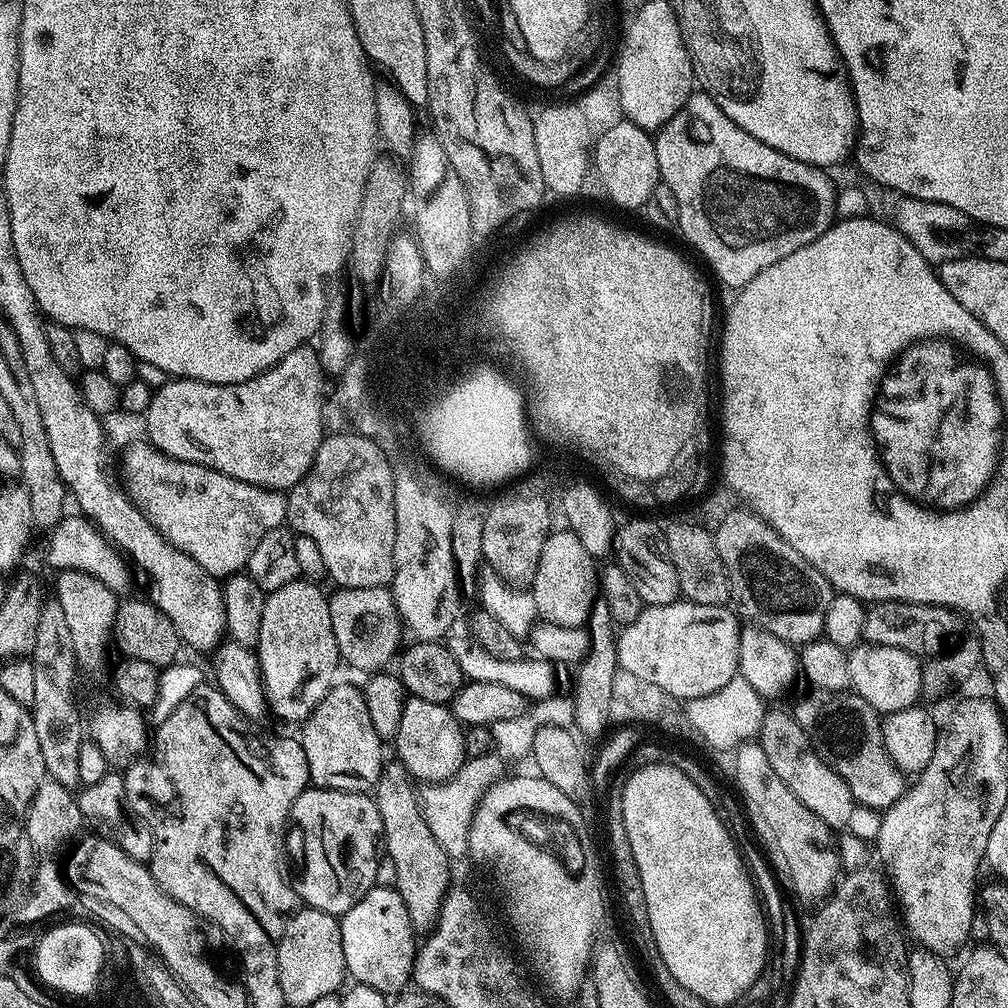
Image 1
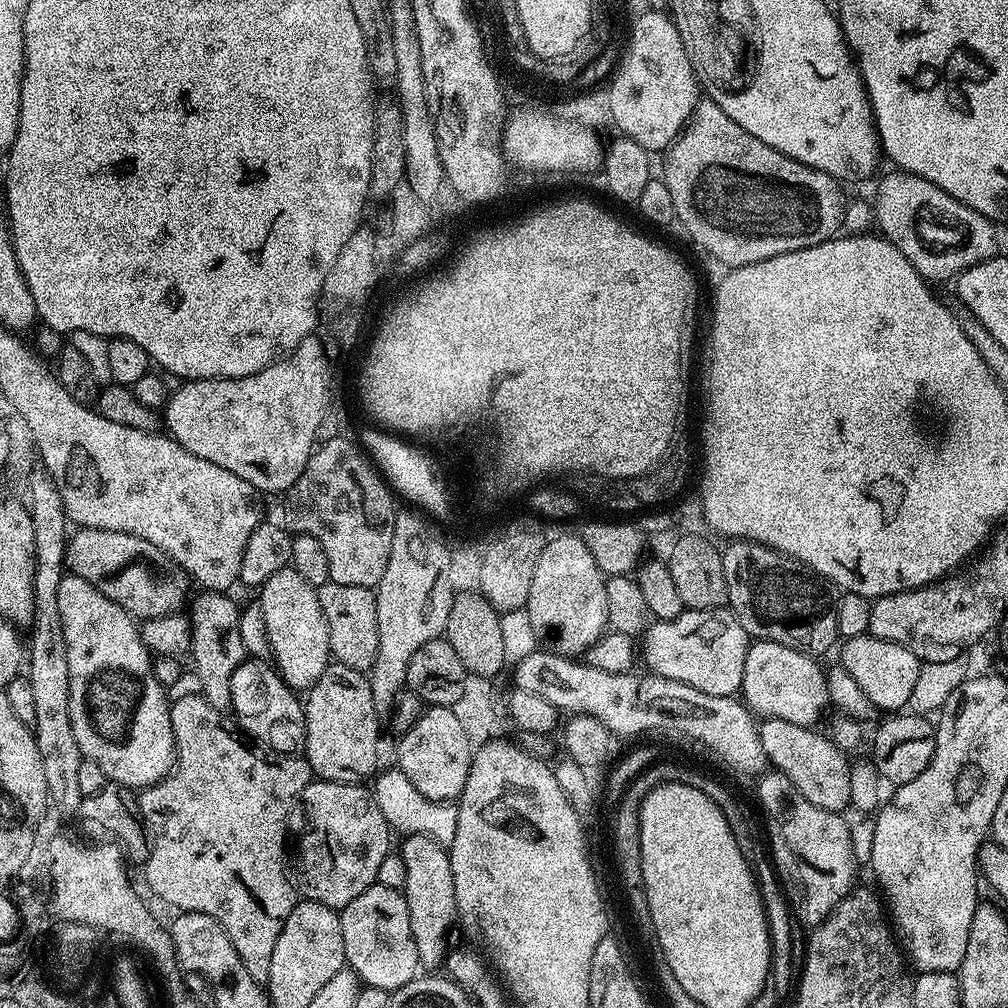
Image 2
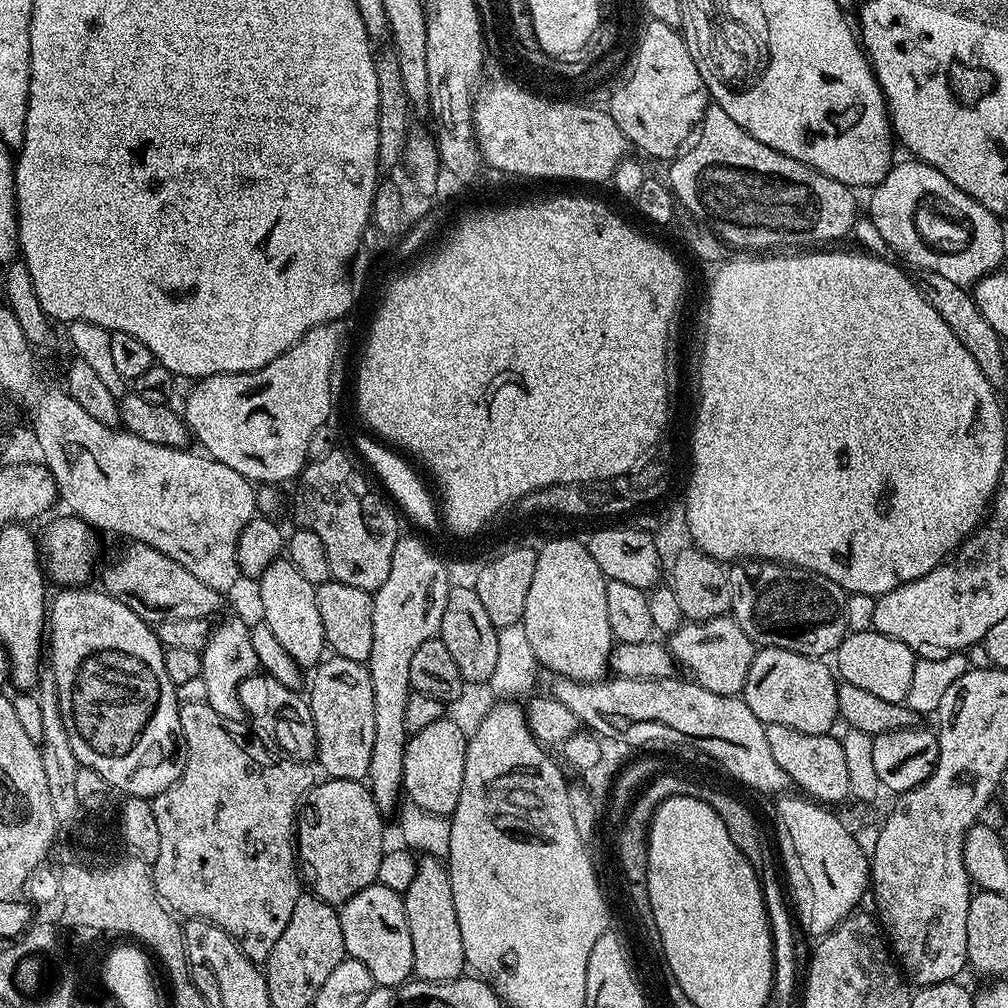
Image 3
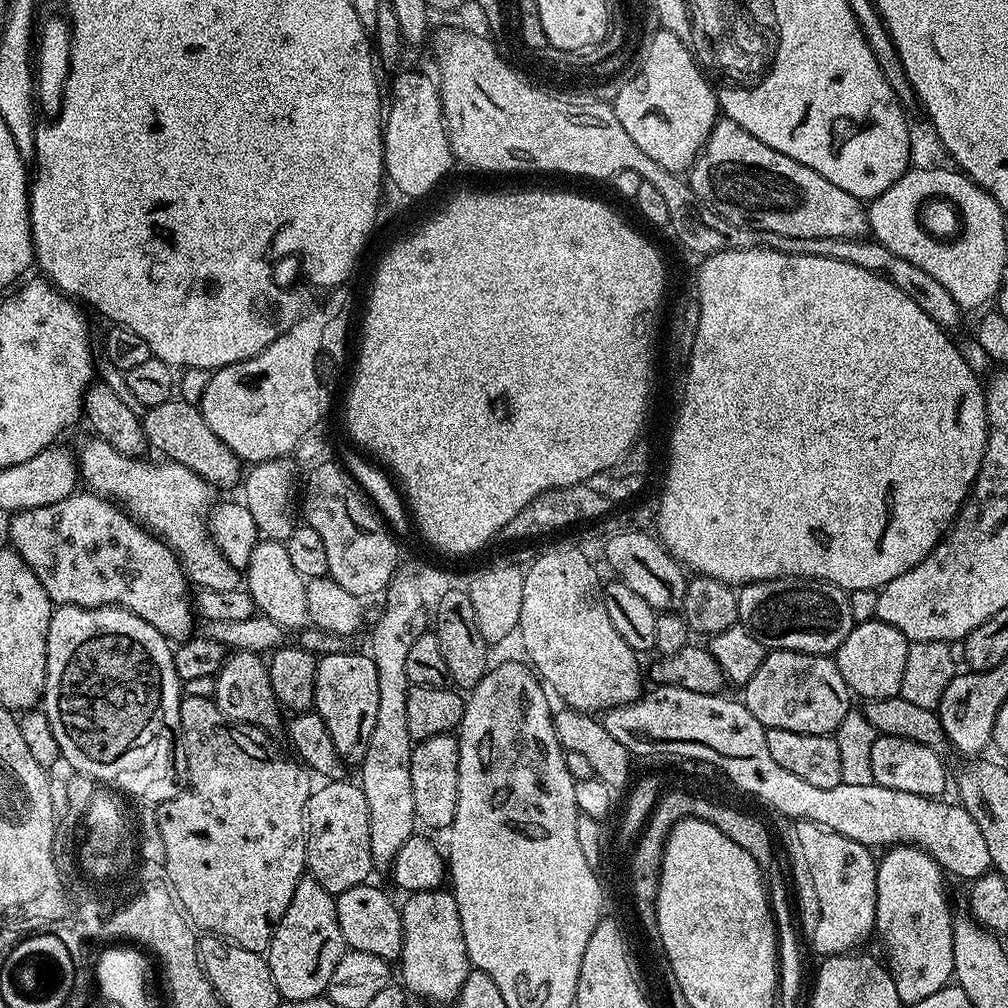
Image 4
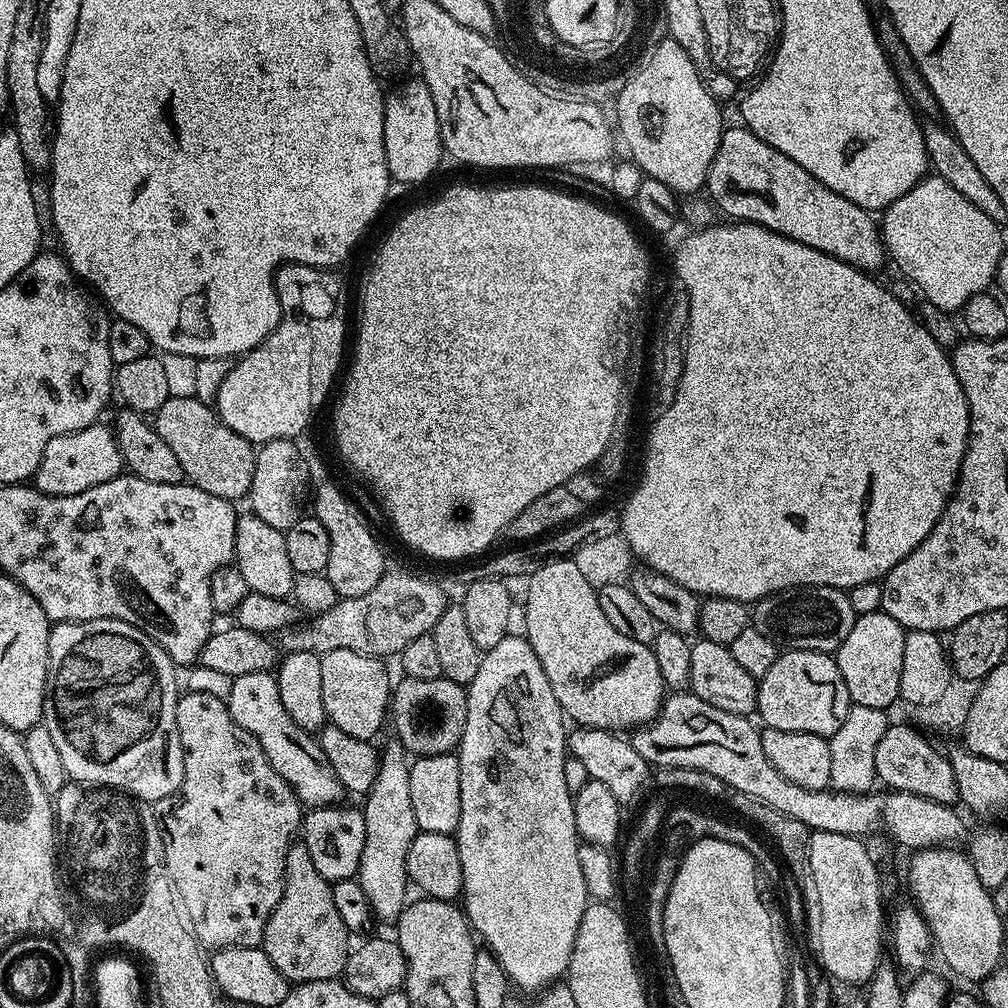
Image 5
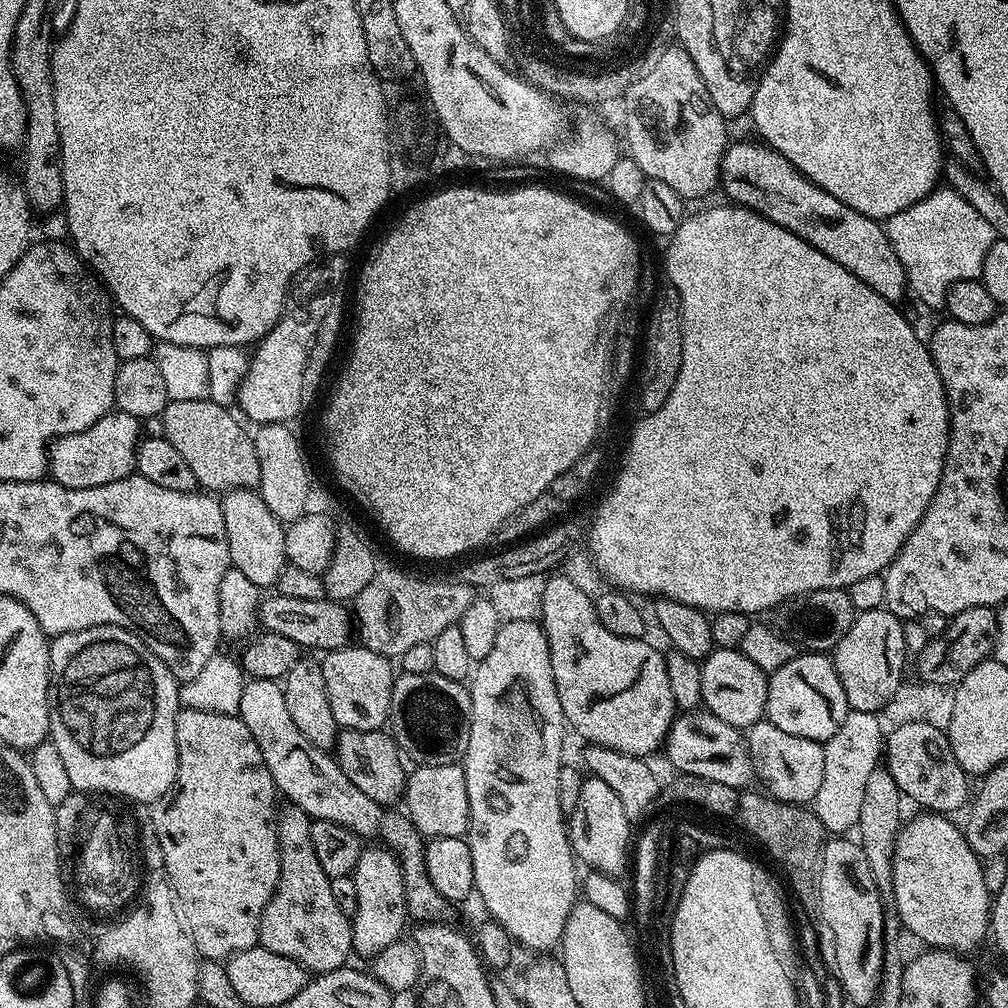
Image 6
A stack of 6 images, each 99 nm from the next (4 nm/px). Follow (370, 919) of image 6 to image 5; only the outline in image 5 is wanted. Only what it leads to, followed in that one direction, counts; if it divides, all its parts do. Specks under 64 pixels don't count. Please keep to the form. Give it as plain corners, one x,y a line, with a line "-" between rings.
389,740
389,744
380,752
378,778
374,778
374,786
363,797
366,842
362,846
358,879
362,890
366,890
373,917
377,921
395,922
410,900
406,854
418,829
414,806
410,806
410,760
399,740

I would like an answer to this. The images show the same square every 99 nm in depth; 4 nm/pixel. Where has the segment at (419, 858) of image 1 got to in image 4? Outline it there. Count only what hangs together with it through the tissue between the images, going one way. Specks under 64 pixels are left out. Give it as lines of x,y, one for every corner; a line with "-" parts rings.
438,887
411,893
405,900
408,901
400,908
404,937
398,961
399,979
413,997
425,996
428,1000
441,1002
454,1000
470,971
466,938
462,938
462,918
458,918
456,897
451,891

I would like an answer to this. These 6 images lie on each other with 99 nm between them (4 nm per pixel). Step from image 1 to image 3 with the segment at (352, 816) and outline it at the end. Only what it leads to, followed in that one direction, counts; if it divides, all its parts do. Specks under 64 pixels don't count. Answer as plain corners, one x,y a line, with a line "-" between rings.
324,778
313,787
302,804
302,819
298,824
298,871
307,891
327,904
345,904
358,890
376,883
378,862
386,851
384,844
385,817
374,802
372,789
359,780
334,780

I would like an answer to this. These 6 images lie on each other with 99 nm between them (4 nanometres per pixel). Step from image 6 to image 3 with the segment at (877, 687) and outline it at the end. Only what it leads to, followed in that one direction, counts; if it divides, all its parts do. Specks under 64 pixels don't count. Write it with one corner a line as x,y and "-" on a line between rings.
871,630
849,632
836,647
834,668
843,683
859,686
886,702
903,704
909,693
910,682
913,681
917,659
917,653
912,652
906,642
898,642
898,638
886,638
886,634

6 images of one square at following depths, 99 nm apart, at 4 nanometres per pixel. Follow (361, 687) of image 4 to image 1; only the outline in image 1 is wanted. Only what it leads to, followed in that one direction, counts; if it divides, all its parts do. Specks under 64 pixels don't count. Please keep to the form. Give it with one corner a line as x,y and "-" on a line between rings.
333,683
302,724
304,733
299,733
298,739
306,750
308,779
318,788
368,792
375,789
384,770
385,761
380,760
382,741
370,722
363,691
340,683

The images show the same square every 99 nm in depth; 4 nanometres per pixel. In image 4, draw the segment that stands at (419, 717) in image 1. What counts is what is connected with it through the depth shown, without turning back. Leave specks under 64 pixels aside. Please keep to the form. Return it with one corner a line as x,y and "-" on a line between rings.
438,734
419,741
410,758
410,786
414,790
417,821
428,828
447,830
454,822
458,806
458,754
460,741
452,734

